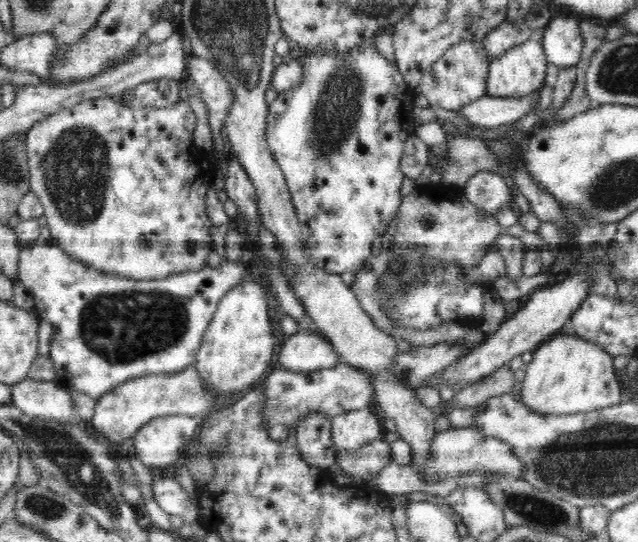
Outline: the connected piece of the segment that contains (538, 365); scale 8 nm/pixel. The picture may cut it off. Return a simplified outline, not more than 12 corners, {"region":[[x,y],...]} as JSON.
{"region":[[579,336],[541,343],[520,400],[542,415],[621,404],[613,357]]}

